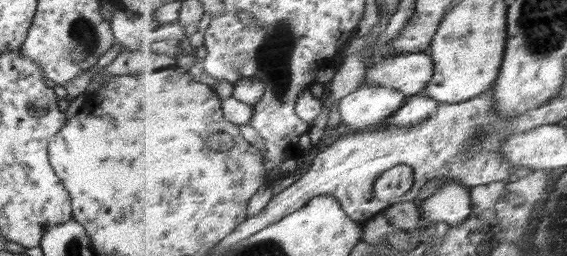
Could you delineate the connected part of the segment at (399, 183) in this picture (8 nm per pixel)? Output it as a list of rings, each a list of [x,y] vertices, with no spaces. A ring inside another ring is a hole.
[[[399,164],[395,168],[387,170],[375,184],[375,195],[380,201],[390,203],[401,203],[415,185],[415,168],[407,164]]]

